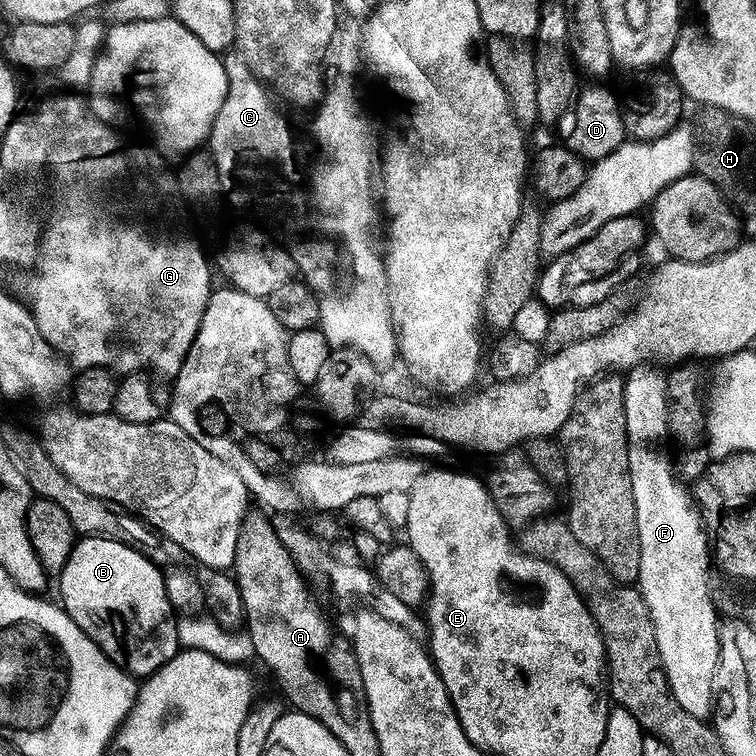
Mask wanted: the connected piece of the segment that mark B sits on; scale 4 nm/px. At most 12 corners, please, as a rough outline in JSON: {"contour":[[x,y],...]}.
{"contour":[[111,536],[77,539],[66,615],[133,677],[176,656],[164,573]]}

